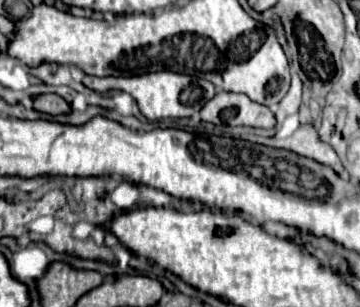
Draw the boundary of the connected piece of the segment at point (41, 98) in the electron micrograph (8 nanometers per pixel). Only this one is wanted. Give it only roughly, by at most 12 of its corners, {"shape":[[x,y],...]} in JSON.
{"shape":[[37,95],[33,107],[41,113],[61,115],[71,107],[59,95]]}

